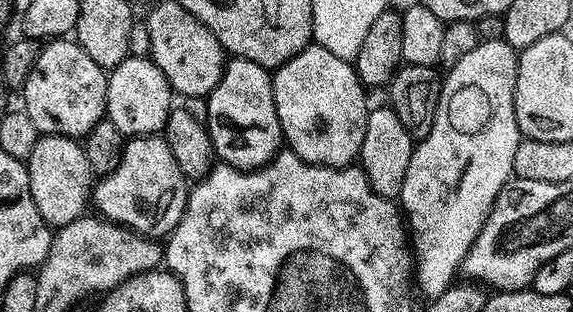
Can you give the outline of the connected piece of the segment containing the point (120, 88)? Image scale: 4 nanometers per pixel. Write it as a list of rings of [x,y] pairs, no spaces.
[[[128,55],[107,78],[106,119],[121,130],[124,137],[154,136],[162,133],[173,107],[171,84],[161,70],[146,56]]]

